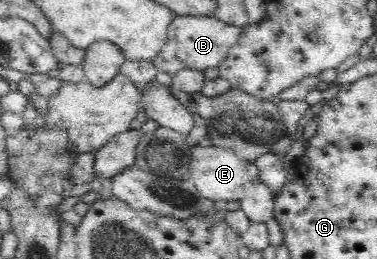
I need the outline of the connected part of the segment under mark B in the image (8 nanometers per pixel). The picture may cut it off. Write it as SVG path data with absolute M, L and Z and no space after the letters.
M175 16L168 26L166 44L161 48L160 54L154 58L153 63L162 72L176 74L184 69L216 68L223 60L228 58L230 48L240 40L244 34L244 27L228 24L216 16Z

